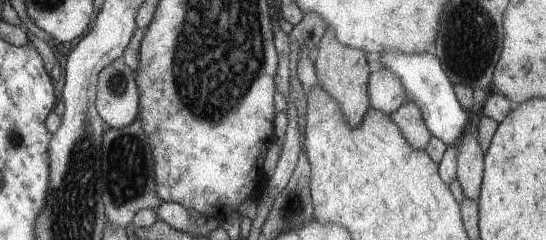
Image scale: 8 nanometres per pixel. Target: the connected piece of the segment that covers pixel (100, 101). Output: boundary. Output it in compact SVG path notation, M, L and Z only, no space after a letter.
M122 57L115 58L99 70L95 110L106 128L123 128L135 120L139 110L139 96L133 72Z

